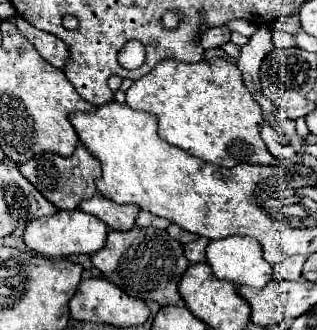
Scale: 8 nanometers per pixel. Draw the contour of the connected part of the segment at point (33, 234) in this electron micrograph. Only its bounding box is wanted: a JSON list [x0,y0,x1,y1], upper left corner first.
[24,210,108,256]

